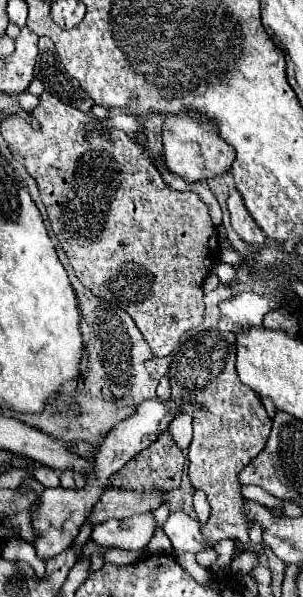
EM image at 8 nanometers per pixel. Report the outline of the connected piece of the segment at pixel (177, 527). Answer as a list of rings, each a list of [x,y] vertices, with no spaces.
[[[181,510],[171,512],[163,524],[163,530],[171,538],[175,550],[197,554],[199,550],[211,546],[203,542],[203,536],[199,532],[199,522],[193,520],[187,512],[181,512]]]

